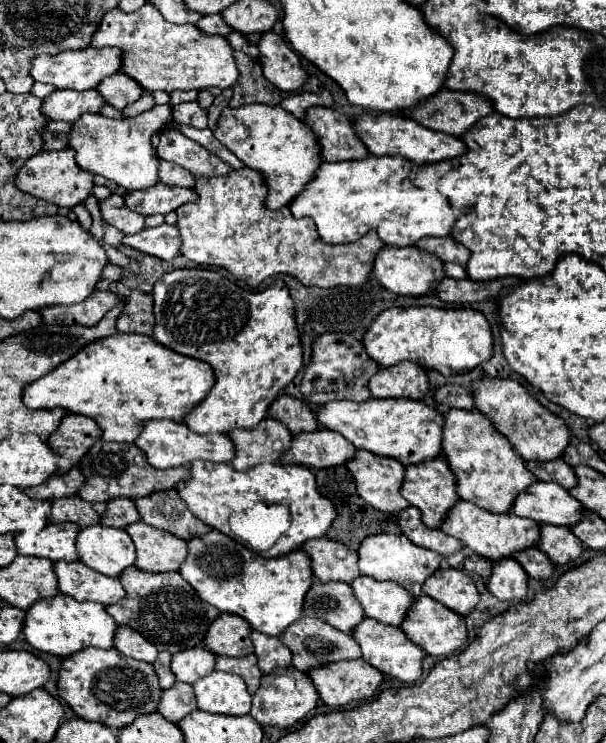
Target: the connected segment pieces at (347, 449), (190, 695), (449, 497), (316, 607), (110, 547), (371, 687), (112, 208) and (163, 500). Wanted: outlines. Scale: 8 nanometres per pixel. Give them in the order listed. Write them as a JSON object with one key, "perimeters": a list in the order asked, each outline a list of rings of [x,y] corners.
{"perimeters":[[[[330,429],[298,433],[292,437],[292,449],[282,457],[282,463],[296,463],[310,469],[336,467],[354,455],[354,445]]],[[[176,683],[174,687],[162,691],[158,713],[162,713],[168,721],[178,723],[184,715],[188,715],[194,709],[196,709],[196,697],[192,685]]],[[[442,457],[430,463],[418,463],[418,467],[406,467],[406,475],[404,475],[400,493],[410,505],[422,511],[422,521],[426,523],[426,527],[434,527],[434,529],[440,527],[446,513],[460,501],[460,497],[456,495],[456,477],[450,471],[448,461]]],[[[314,581],[304,597],[304,615],[318,617],[328,625],[350,633],[362,619],[364,611],[346,583]]],[[[100,523],[80,529],[76,551],[84,565],[110,577],[118,577],[136,559],[130,535],[124,529],[104,527]]],[[[350,659],[350,661],[338,661],[328,663],[326,667],[314,667],[314,671],[306,671],[310,681],[314,683],[320,699],[328,707],[342,707],[350,701],[368,701],[376,693],[378,685],[382,683],[382,673],[364,663],[362,659]]],[[[112,193],[108,199],[100,203],[100,213],[108,225],[120,229],[124,235],[134,235],[144,229],[144,217],[126,209],[124,197],[116,193]]],[[[176,489],[146,495],[142,499],[136,499],[134,503],[144,523],[170,531],[172,535],[184,541],[212,531],[212,527],[208,527],[206,523],[202,523],[198,517],[190,513],[190,509],[180,499]]]]}

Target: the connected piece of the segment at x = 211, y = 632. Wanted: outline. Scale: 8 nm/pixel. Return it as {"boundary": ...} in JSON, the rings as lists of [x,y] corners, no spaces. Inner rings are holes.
{"boundary":[[[220,613],[218,619],[210,623],[204,645],[214,655],[228,657],[242,657],[254,651],[250,641],[250,625],[234,613]]]}

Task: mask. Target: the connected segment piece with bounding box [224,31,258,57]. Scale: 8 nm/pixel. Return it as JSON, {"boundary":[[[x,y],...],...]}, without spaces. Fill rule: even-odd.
{"boundary":[[[230,31],[230,35],[224,35],[224,39],[230,43],[232,49],[240,49],[240,51],[244,51],[244,53],[248,53],[248,55],[258,57],[258,47],[256,47],[256,45],[250,45],[244,35],[240,35],[240,33],[236,33],[236,31]]]}

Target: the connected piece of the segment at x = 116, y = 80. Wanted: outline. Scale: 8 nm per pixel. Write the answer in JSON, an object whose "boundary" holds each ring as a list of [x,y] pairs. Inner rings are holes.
{"boundary":[[[114,73],[114,75],[106,77],[102,83],[98,83],[96,91],[106,99],[108,105],[112,105],[116,109],[124,109],[126,105],[134,103],[142,95],[140,85],[122,73]]]}

